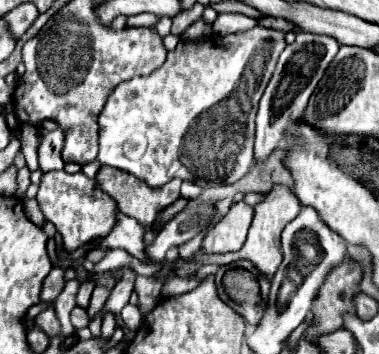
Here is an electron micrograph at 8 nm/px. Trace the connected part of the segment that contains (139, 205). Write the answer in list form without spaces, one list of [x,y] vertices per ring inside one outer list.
[[[100,166],[98,174],[96,174],[96,184],[100,186],[100,190],[104,190],[126,216],[136,218],[142,226],[152,226],[156,222],[156,216],[180,196],[180,182],[182,182],[180,178],[174,178],[172,182],[168,182],[160,188],[148,188],[148,184],[144,184],[144,180],[132,176],[130,172],[112,168],[112,166]]]

